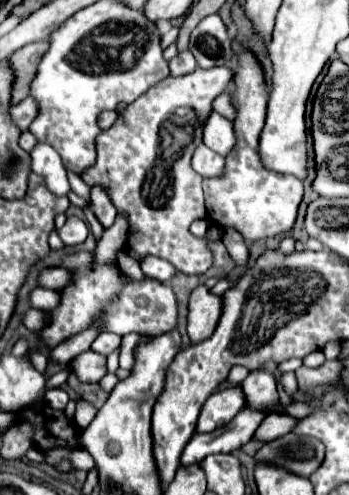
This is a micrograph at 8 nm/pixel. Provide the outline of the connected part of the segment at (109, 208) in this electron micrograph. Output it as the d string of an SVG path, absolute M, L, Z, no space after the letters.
M93 185L91 187L91 209L93 209L93 213L99 219L99 223L105 229L113 225L115 213L117 213L117 209L115 209L115 205L113 205L113 201L111 201L111 197L109 197L107 191L109 189L103 187L103 185Z

